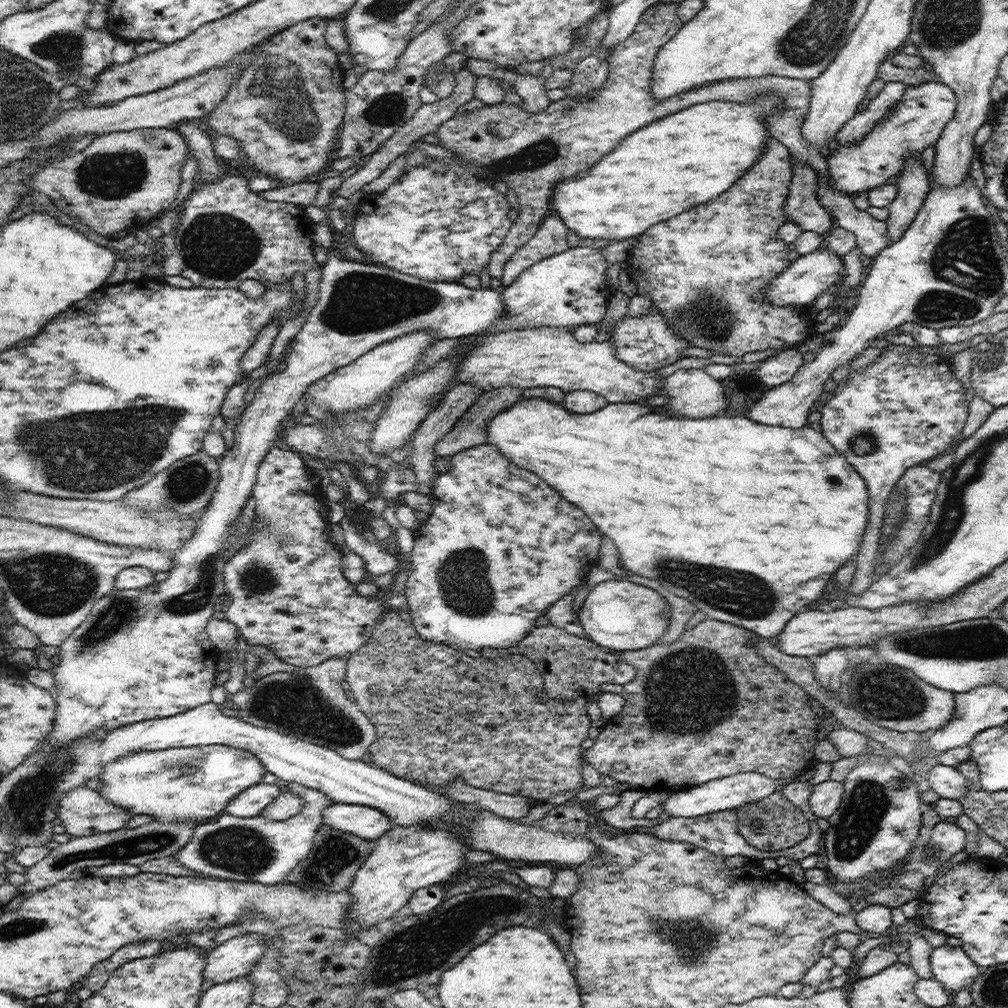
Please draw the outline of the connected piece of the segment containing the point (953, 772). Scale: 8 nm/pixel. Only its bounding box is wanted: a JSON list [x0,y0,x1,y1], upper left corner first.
[926,762,967,800]

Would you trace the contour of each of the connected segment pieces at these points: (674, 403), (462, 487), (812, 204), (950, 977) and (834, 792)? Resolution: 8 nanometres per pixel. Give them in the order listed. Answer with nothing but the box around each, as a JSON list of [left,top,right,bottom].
[[662,369,728,418],[402,442,603,654],[785,157,832,235],[930,944,982,993],[809,779,845,819]]

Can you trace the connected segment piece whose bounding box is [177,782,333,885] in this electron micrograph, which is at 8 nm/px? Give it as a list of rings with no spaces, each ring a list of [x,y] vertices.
[[[289,782],[287,788],[304,800],[298,814],[288,820],[270,820],[265,816],[239,817],[222,812],[212,820],[195,825],[188,844],[177,852],[177,861],[188,870],[218,879],[267,885],[282,883],[284,877],[312,850],[317,829],[323,822],[323,810],[333,803],[323,792],[298,782]]]

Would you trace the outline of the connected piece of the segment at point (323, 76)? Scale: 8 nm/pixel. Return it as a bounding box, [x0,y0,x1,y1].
[208,17,346,188]

